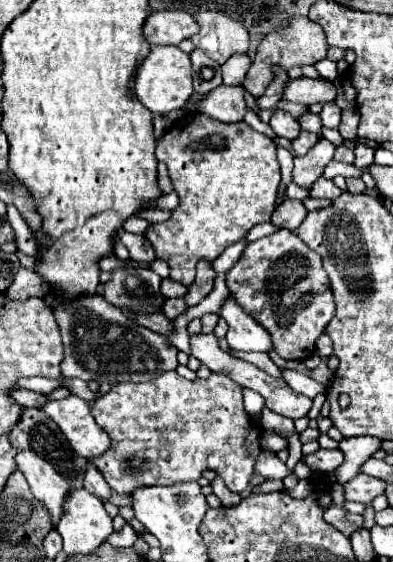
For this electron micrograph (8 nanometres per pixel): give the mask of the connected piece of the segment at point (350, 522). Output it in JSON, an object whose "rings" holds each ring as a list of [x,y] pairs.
{"rings":[[[333,483],[331,497],[333,497],[333,505],[325,511],[325,521],[331,523],[335,529],[339,529],[345,537],[351,537],[357,529],[363,527],[363,515],[353,515],[353,513],[345,511],[343,487],[339,483]]]}

